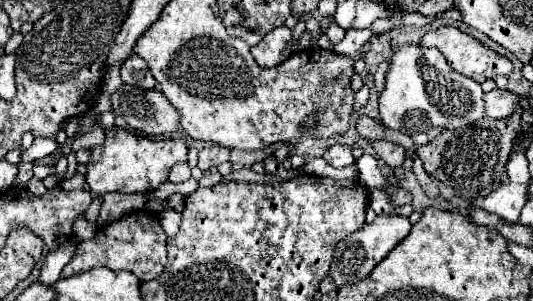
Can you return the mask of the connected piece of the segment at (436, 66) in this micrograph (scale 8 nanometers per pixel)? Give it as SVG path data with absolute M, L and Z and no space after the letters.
M404 44L398 50L392 52L392 58L388 62L386 70L386 88L380 94L380 118L386 128L400 130L408 136L414 136L418 132L426 132L430 128L462 128L470 126L484 118L484 92L478 82L458 74L450 68L448 60L444 58L438 48L424 48L420 44Z

